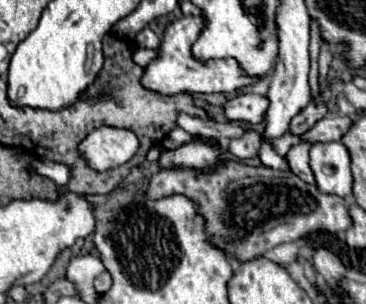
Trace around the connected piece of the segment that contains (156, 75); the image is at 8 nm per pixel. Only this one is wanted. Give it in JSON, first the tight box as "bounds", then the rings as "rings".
{"bounds":[141,16,255,96],"rings":[[[183,16],[179,20],[173,20],[165,26],[161,46],[157,48],[157,58],[153,58],[141,76],[141,84],[147,90],[153,90],[163,96],[189,92],[189,94],[211,94],[211,92],[233,92],[243,86],[251,86],[255,80],[245,76],[239,68],[239,64],[231,58],[227,60],[211,60],[211,62],[199,62],[191,56],[191,44],[197,40],[199,32],[203,28],[201,16]]]}

